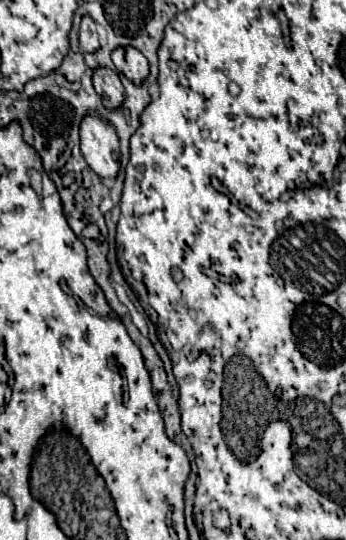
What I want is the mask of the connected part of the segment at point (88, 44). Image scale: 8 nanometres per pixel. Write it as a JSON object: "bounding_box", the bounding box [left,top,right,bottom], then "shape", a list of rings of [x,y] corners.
{"bounding_box":[80,16,100,52],"shape":[[[84,16],[82,24],[80,24],[80,48],[84,52],[98,52],[100,50],[100,38],[96,32],[96,24],[88,16]]]}

